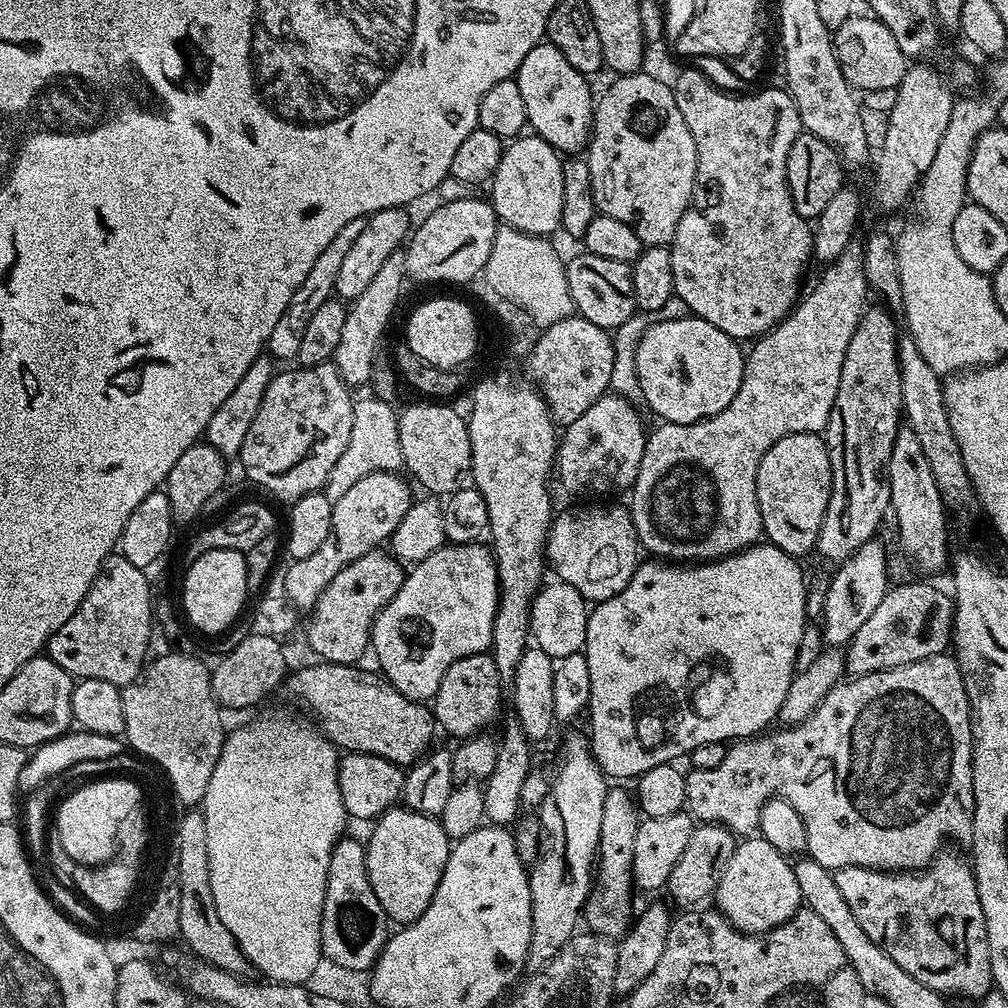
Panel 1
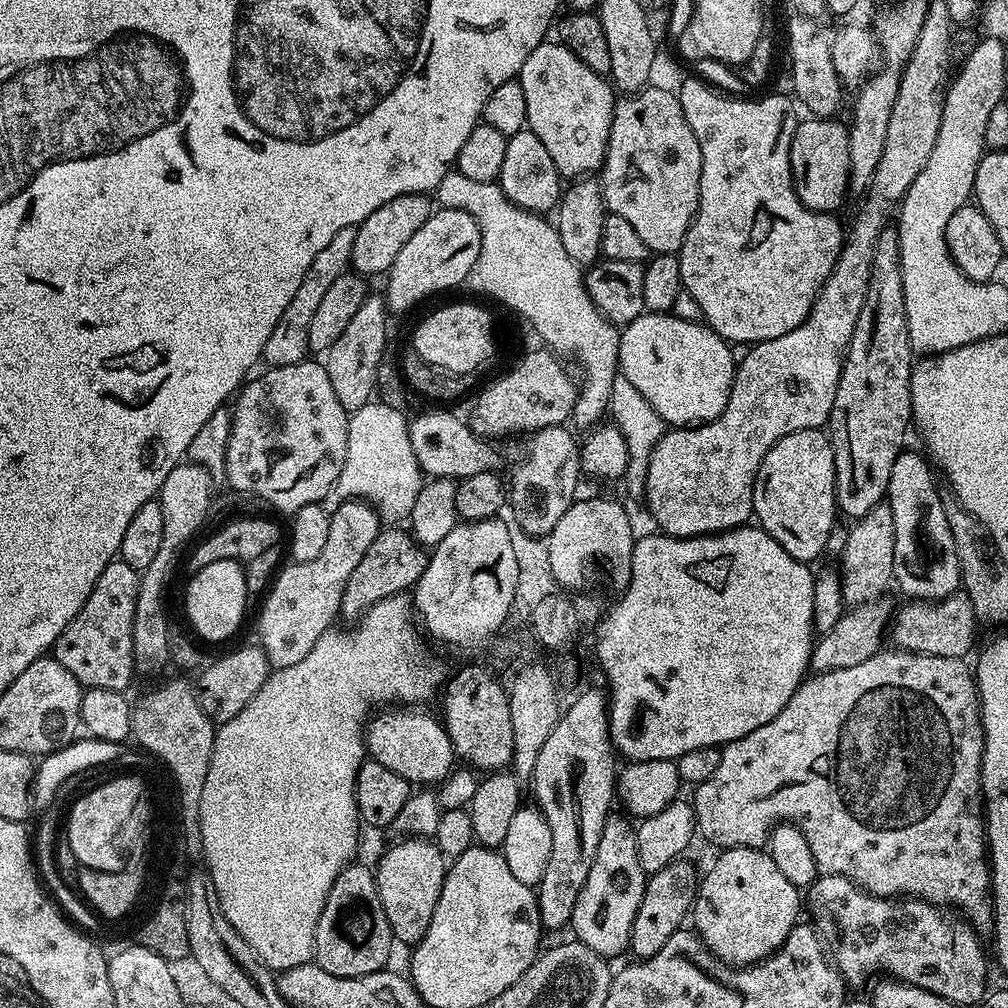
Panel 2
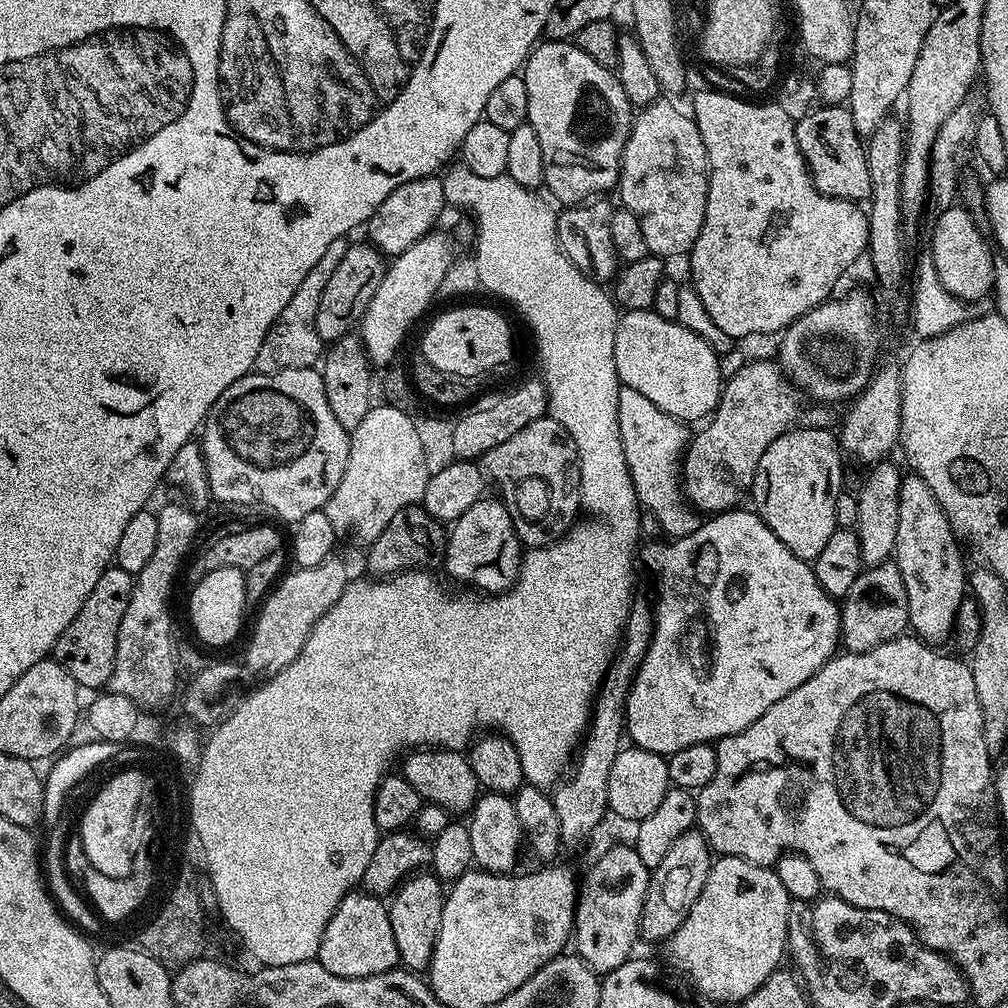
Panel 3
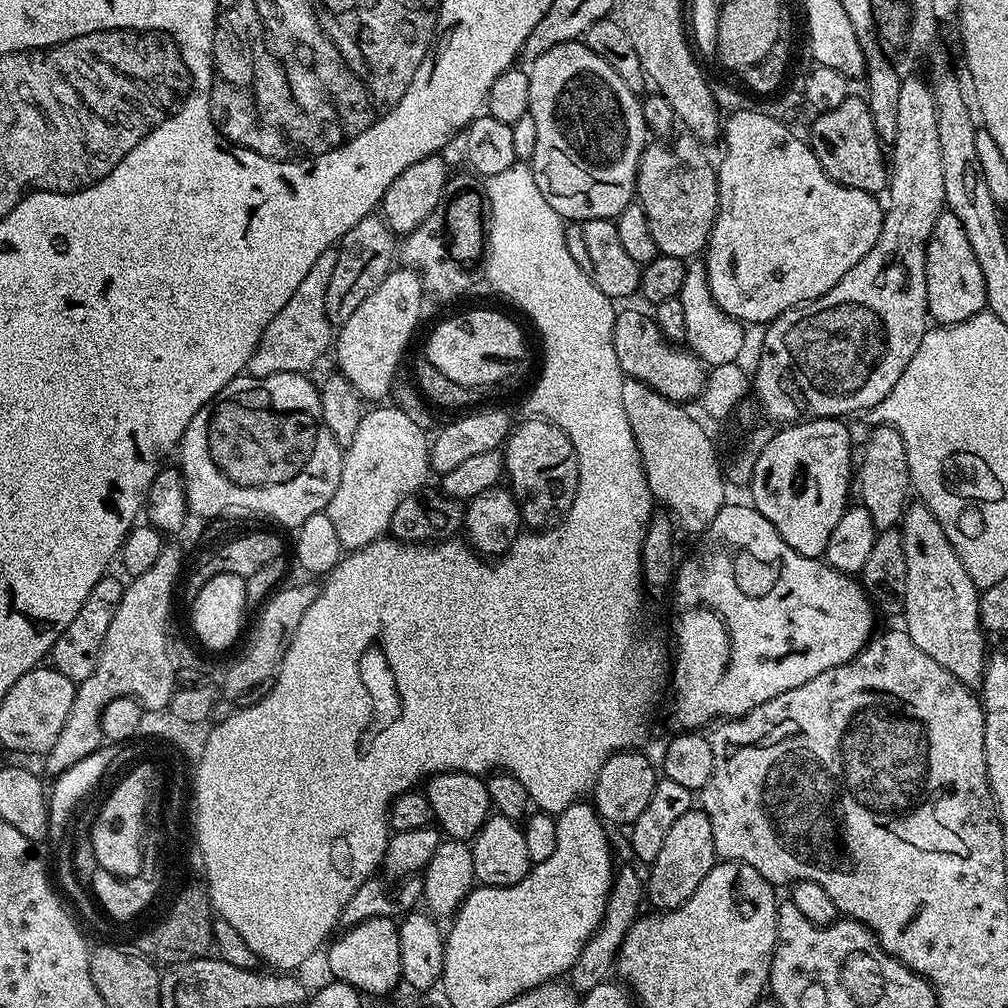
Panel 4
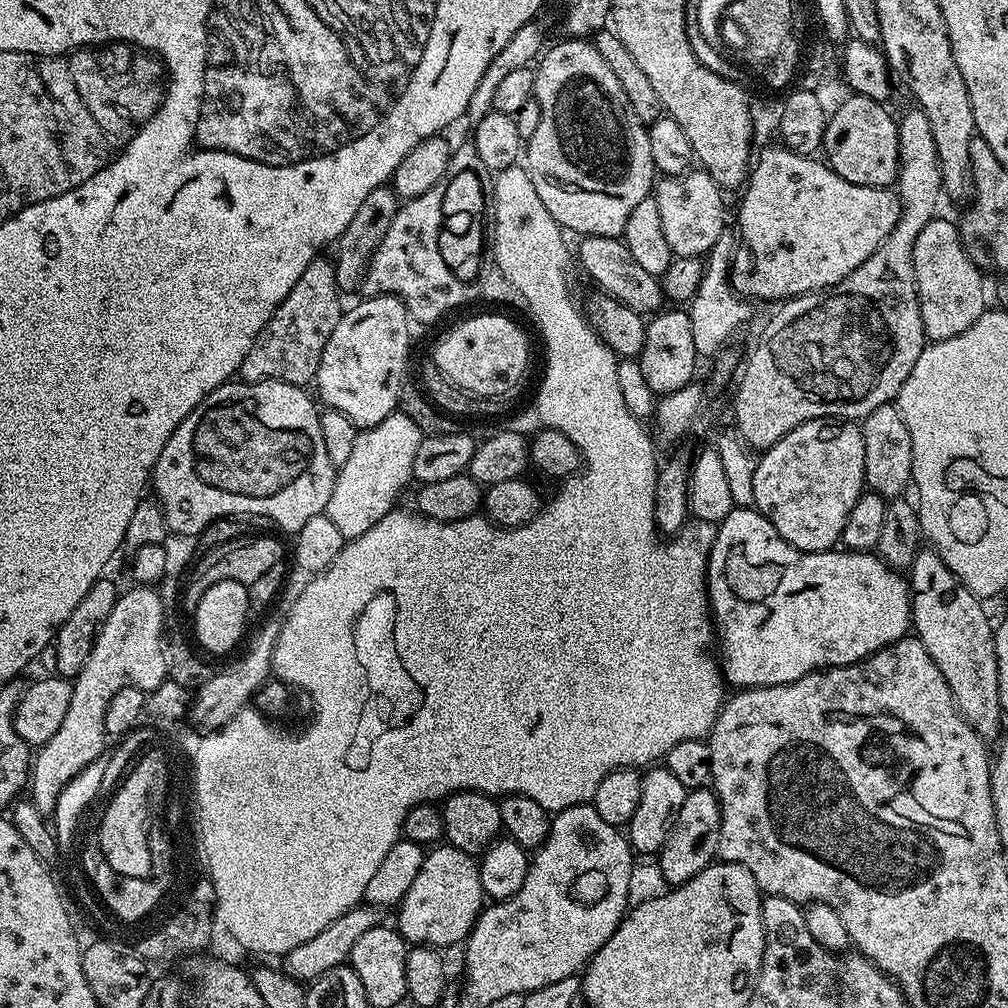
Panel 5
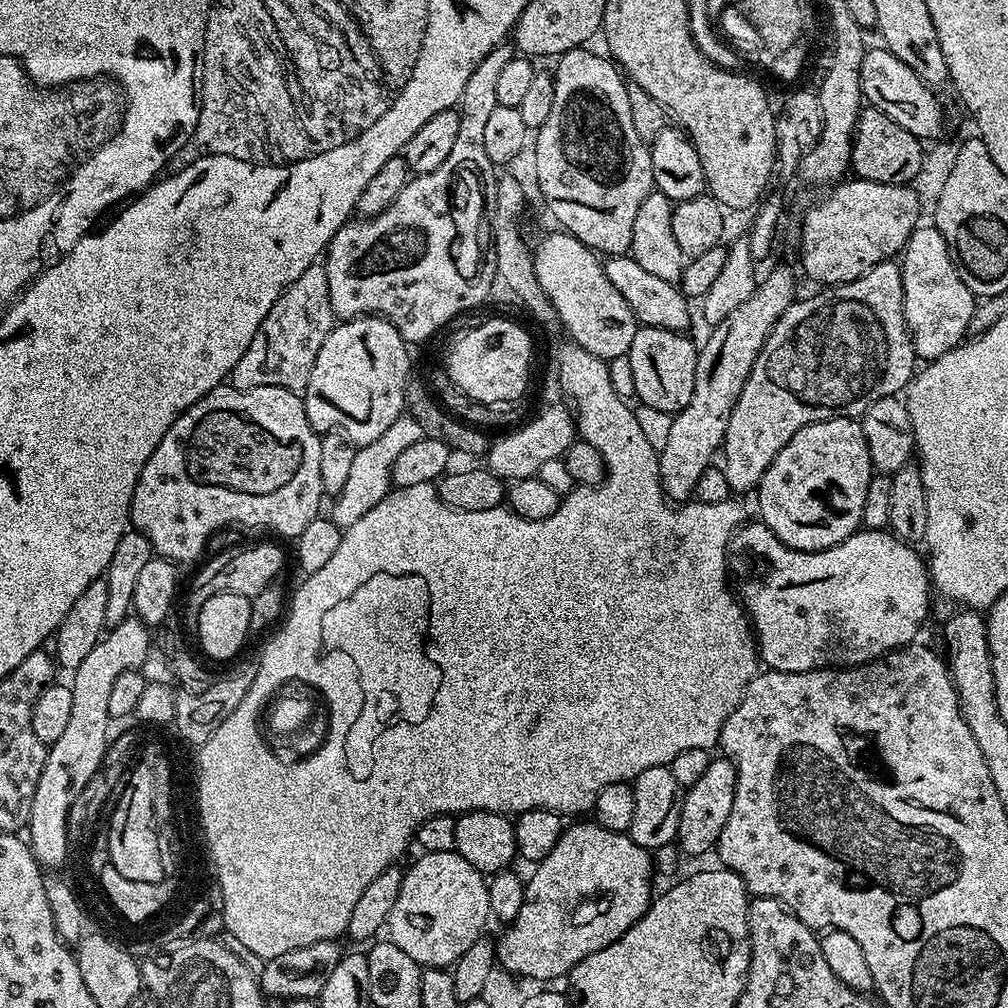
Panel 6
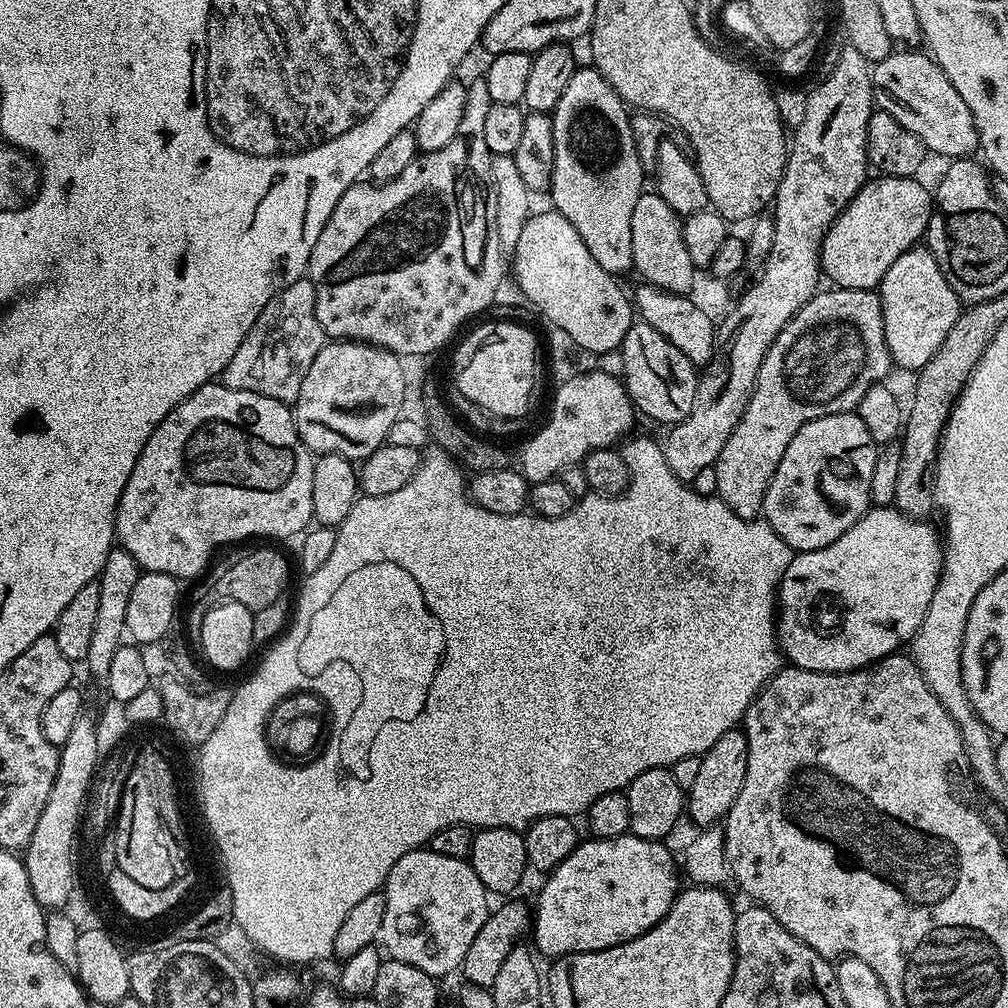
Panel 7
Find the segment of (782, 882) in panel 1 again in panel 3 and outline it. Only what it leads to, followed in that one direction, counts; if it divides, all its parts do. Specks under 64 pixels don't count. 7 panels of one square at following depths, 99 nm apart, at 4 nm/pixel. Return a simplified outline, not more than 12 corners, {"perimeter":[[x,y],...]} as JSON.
{"perimeter":[[722,856],[668,937],[672,964],[735,1005],[781,967],[786,886]]}

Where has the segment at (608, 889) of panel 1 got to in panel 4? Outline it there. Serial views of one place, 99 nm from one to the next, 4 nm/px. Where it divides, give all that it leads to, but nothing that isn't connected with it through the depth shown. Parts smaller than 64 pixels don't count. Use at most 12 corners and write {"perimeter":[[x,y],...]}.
{"perimeter":[[632,868],[612,878],[596,933],[570,973],[577,993],[613,975],[646,888]]}

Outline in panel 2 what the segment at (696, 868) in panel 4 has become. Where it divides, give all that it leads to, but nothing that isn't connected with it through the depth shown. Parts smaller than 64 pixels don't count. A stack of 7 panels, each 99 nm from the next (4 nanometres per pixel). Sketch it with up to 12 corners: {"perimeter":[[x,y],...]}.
{"perimeter":[[681,858],[647,877],[628,943],[645,960],[689,919],[698,872]]}

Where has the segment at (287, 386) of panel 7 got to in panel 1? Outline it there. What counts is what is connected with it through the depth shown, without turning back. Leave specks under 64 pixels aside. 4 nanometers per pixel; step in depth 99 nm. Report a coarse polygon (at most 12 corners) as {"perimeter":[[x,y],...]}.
{"perimeter":[[354,218],[330,238],[270,333],[273,361],[296,360],[314,310],[335,293],[342,257],[362,234]]}

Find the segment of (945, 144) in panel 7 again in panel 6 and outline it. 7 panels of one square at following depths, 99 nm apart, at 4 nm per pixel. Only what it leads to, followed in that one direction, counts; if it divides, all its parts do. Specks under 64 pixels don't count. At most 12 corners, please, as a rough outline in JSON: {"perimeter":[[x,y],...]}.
{"perimeter":[[869,47],[861,95],[921,140],[942,106],[904,62]]}

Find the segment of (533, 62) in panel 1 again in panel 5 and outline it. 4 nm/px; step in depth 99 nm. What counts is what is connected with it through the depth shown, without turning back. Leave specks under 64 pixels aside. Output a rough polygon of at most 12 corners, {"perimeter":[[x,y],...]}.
{"perimeter":[[591,42],[539,57],[526,169],[562,229],[623,237],[647,127]]}

